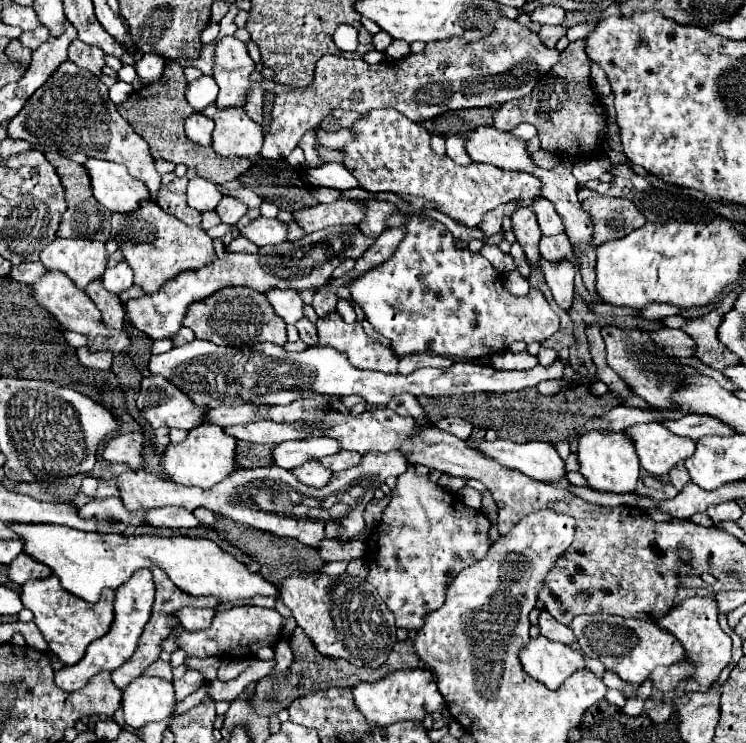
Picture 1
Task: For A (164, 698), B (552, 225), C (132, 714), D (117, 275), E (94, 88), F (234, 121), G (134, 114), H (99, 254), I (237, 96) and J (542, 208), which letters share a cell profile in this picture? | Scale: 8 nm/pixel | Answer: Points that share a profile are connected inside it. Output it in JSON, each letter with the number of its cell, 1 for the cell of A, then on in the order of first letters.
{"A":1,"B":2,"C":1,"D":3,"E":4,"F":5,"G":6,"H":7,"I":8,"J":2}

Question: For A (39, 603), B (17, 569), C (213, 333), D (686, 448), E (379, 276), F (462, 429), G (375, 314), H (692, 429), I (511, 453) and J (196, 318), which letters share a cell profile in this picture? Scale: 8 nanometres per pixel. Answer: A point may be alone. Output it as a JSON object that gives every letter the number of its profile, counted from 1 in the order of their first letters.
{"A":1,"B":2,"C":3,"D":4,"E":5,"F":6,"G":5,"H":7,"I":8,"J":3}

